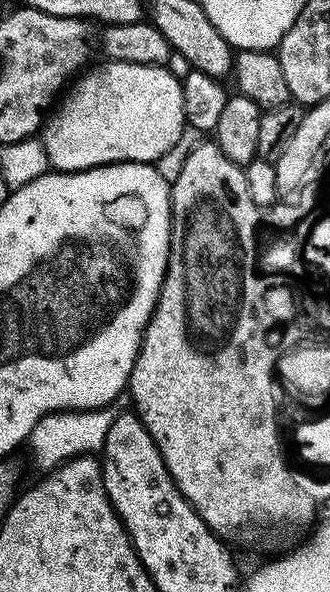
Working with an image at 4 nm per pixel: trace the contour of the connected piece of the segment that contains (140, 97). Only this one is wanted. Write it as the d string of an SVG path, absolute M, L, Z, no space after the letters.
M111 60L105 64L82 78L79 76L69 86L68 92L53 106L40 130L46 160L55 170L77 173L80 169L95 169L98 165L114 165L118 161L154 163L180 139L182 128L186 125L182 83L160 65Z

